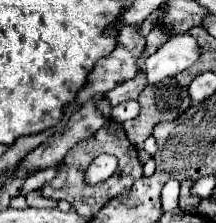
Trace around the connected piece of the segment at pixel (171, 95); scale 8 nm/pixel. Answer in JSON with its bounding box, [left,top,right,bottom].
[123,78,191,148]

